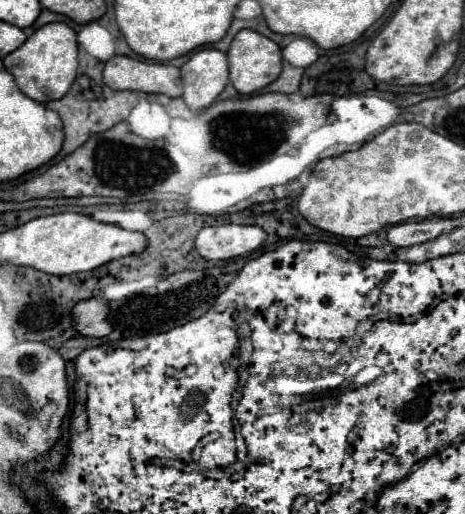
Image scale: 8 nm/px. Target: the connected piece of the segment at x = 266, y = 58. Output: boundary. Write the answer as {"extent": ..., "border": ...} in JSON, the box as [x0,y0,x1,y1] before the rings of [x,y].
{"extent":[228,30,282,94],"border":[[[240,30],[230,44],[228,50],[230,62],[230,82],[240,94],[252,94],[266,88],[274,82],[282,70],[282,50],[270,38],[254,32],[254,30]]]}

